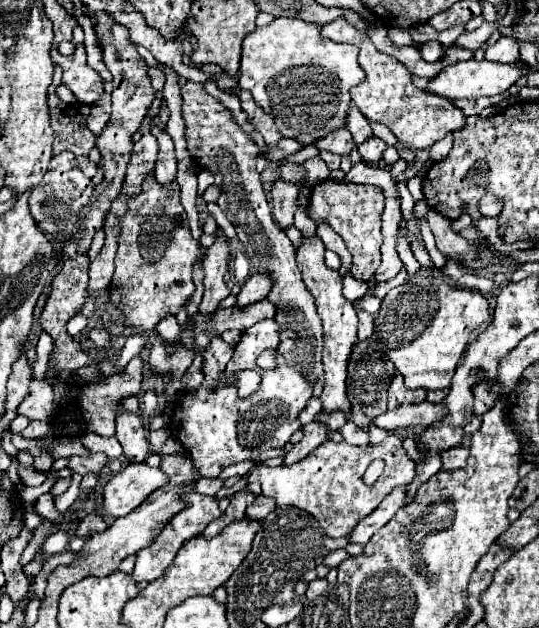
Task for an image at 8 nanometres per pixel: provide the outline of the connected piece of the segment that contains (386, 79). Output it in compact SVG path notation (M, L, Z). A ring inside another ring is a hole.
M345 17L333 19L331 23L325 23L321 27L321 35L333 41L353 43L359 47L359 65L365 71L365 81L351 87L351 101L359 107L359 111L371 119L387 125L393 135L413 151L427 149L441 141L447 133L463 129L465 115L459 107L453 105L453 101L447 101L439 95L429 95L421 89L417 89L411 83L411 73L403 63L399 63L395 57L389 57L381 51L377 51L369 39L369 35L359 33L351 23L347 23Z

